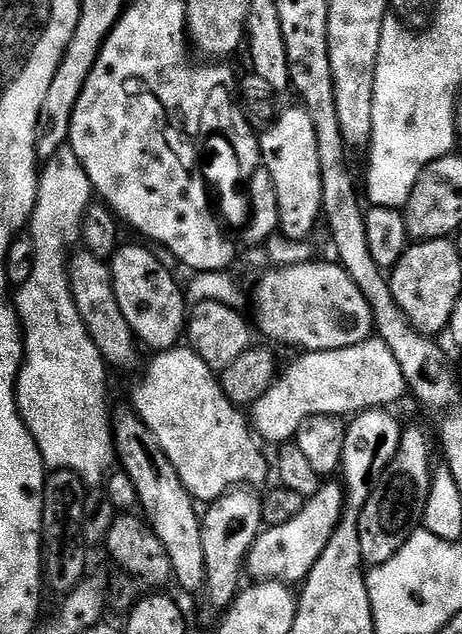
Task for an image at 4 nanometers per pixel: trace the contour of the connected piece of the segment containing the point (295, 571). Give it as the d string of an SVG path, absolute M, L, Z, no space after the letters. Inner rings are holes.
M333 480L326 481L321 491L307 499L304 508L295 516L295 520L287 520L282 526L271 526L262 529L249 553L248 573L254 574L257 580L276 580L286 584L304 583L313 565L323 556L327 544L331 540L346 513L347 494Z

